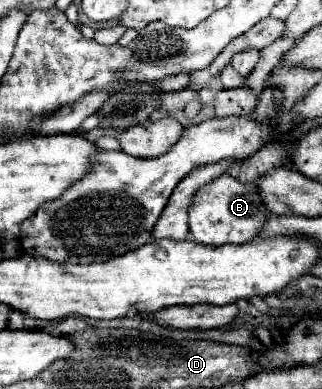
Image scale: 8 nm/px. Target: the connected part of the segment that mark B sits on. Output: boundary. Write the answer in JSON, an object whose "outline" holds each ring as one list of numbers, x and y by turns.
{"outline":[[221,175,211,183,199,187,189,205,189,231,197,243,221,247,227,243,241,245,257,237,267,219,267,207,261,203,257,189,245,185,231,175]]}

